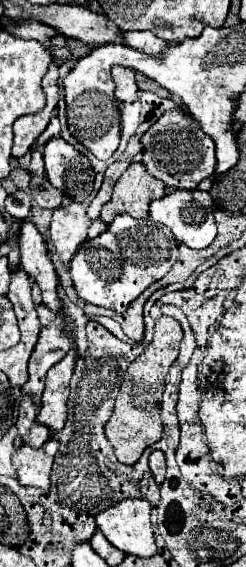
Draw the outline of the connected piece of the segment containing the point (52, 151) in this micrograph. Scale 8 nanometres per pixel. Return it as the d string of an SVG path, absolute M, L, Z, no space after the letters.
M50 138L44 146L46 176L54 188L74 202L84 202L94 188L90 160L64 138Z

